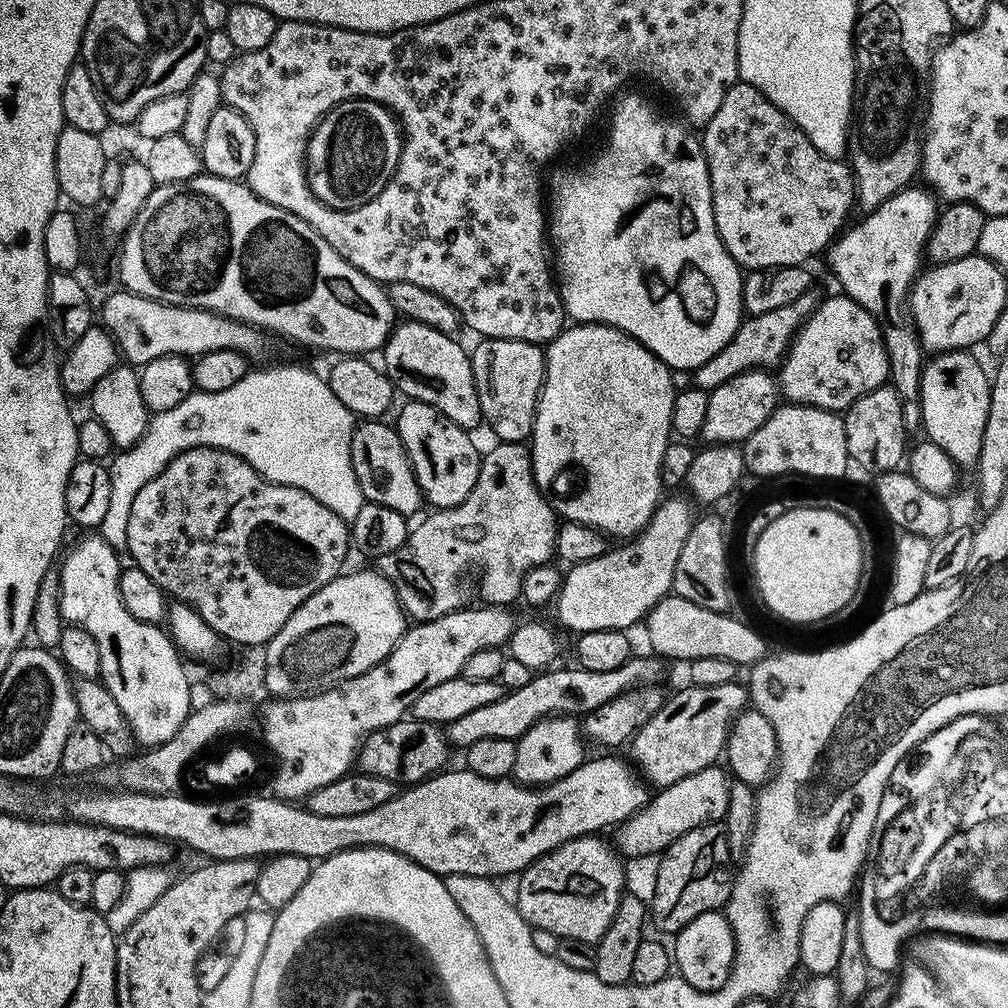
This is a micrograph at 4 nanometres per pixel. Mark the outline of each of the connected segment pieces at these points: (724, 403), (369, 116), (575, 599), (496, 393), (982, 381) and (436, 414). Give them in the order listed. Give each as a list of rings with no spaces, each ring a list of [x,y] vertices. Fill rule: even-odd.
[[[753,370],[743,372],[730,382],[722,382],[712,392],[708,393],[710,407],[706,409],[706,422],[702,422],[700,436],[708,444],[735,444],[748,440],[762,422],[778,406],[778,384],[773,373],[768,370]]]
[[[345,99],[324,115],[308,137],[308,185],[327,208],[361,208],[392,179],[401,151],[402,129],[389,109],[373,100]]]
[[[672,496],[669,498],[661,499],[660,503],[657,504],[654,514],[650,518],[650,522],[644,528],[643,532],[639,536],[629,539],[627,542],[621,543],[624,544],[621,548],[616,548],[613,550],[605,550],[598,558],[590,558],[590,562],[582,562],[581,564],[571,565],[563,573],[564,585],[560,587],[560,592],[556,595],[554,601],[554,609],[556,608],[556,616],[565,624],[566,627],[572,631],[572,634],[579,634],[582,632],[589,632],[590,630],[614,630],[615,628],[621,630],[631,629],[631,624],[636,624],[647,617],[648,611],[659,602],[659,600],[669,595],[673,591],[672,583],[674,582],[674,570],[678,566],[678,554],[682,554],[682,546],[686,546],[686,538],[690,534],[694,523],[694,515],[692,516],[692,508],[694,509],[694,504],[691,499],[685,498],[683,500],[680,496]]]
[[[489,340],[479,341],[480,345],[471,349],[472,369],[474,370],[474,386],[478,390],[478,406],[483,423],[488,424],[490,431],[496,435],[497,441],[505,444],[518,444],[527,441],[532,434],[536,421],[536,403],[540,400],[540,389],[544,387],[544,362],[546,352],[539,344],[522,342],[521,340]]]
[[[968,350],[933,355],[925,363],[920,379],[923,431],[928,431],[927,439],[944,450],[957,466],[979,461],[992,397],[989,373],[984,373],[983,366],[972,355]]]
[[[408,400],[400,408],[400,413],[394,419],[396,433],[400,436],[402,446],[412,463],[412,469],[418,480],[418,486],[422,490],[425,501],[433,509],[453,508],[458,506],[474,490],[474,482],[478,482],[478,470],[482,459],[481,449],[476,449],[476,444],[471,440],[469,433],[463,428],[459,428],[450,418],[446,418],[434,406],[426,406],[426,402],[421,400]]]

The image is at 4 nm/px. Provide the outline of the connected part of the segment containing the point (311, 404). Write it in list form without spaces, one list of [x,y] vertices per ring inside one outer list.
[[[284,364],[281,368],[264,368],[261,372],[249,371],[242,382],[234,382],[230,390],[202,392],[193,390],[173,409],[157,412],[149,419],[142,438],[133,448],[117,451],[111,457],[108,473],[110,474],[110,510],[106,510],[104,523],[98,532],[111,548],[127,549],[126,522],[130,522],[130,506],[134,506],[134,497],[138,490],[150,482],[178,454],[191,448],[221,448],[241,456],[258,474],[262,474],[271,484],[294,486],[306,490],[322,506],[334,510],[346,522],[358,518],[358,510],[366,503],[362,490],[356,481],[356,475],[350,462],[350,442],[354,417],[330,390],[327,379],[300,364]]]

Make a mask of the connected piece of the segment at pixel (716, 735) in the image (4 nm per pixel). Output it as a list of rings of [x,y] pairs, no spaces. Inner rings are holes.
[[[740,682],[722,686],[692,684],[687,687],[673,696],[669,695],[664,705],[637,730],[630,741],[631,763],[649,785],[656,784],[659,789],[690,774],[698,774],[698,770],[713,767],[725,751],[737,716],[750,704],[748,689]]]

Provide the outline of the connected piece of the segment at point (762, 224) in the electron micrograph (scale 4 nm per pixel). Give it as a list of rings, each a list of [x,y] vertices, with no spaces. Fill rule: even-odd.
[[[737,82],[728,87],[726,98],[722,98],[722,106],[718,106],[718,114],[714,114],[714,118],[710,118],[710,122],[703,125],[702,143],[704,145],[704,157],[708,163],[708,173],[710,174],[716,229],[726,246],[726,250],[736,259],[741,269],[767,270],[769,268],[785,268],[791,264],[803,265],[805,262],[808,262],[804,260],[818,255],[820,251],[823,253],[837,239],[838,233],[845,227],[844,219],[847,218],[848,211],[851,210],[852,204],[854,208],[854,205],[857,203],[856,180],[852,176],[851,167],[843,159],[841,159],[842,161],[831,160],[830,157],[823,156],[812,145],[815,143],[813,143],[810,137],[786,113],[780,110],[778,106],[772,104],[753,85]]]

